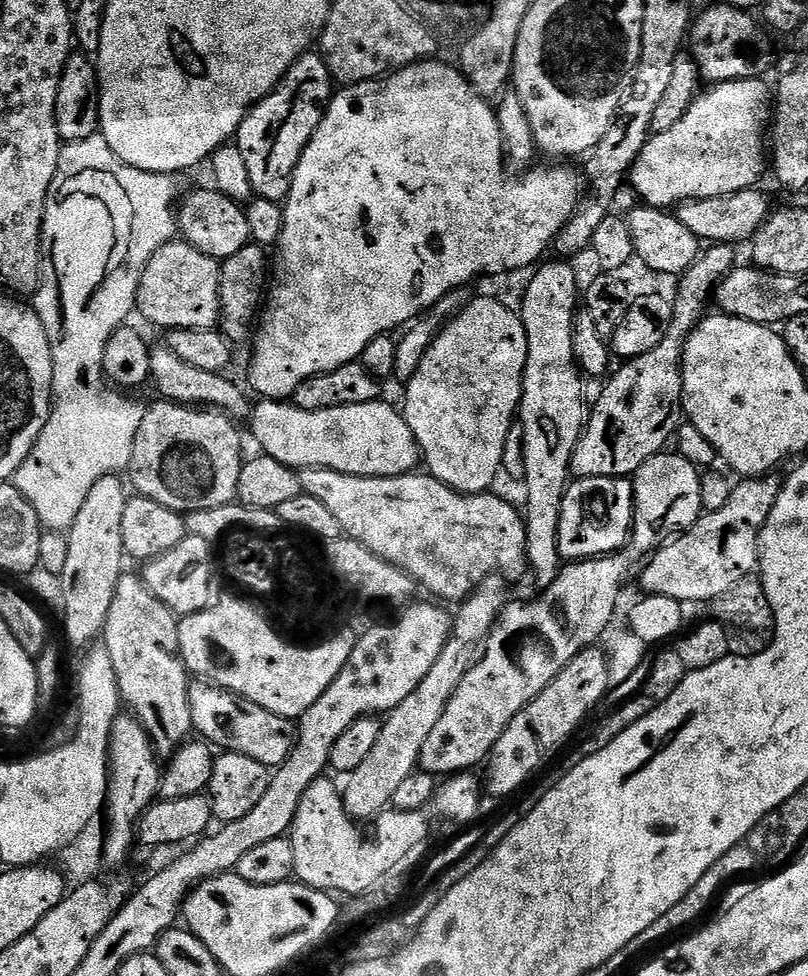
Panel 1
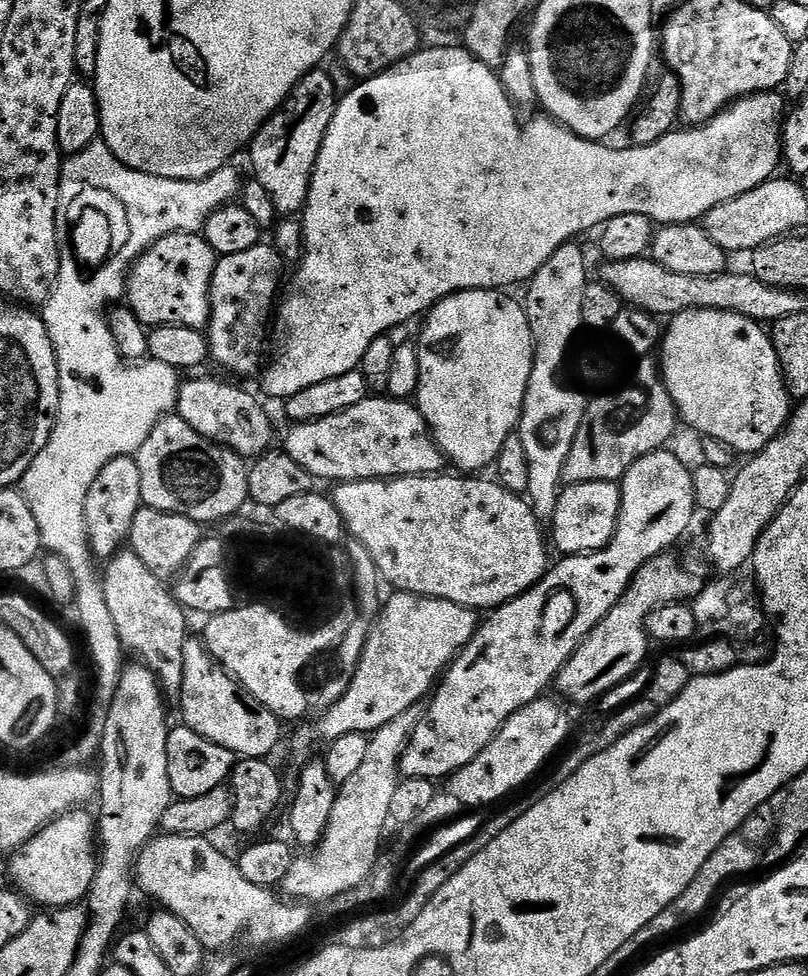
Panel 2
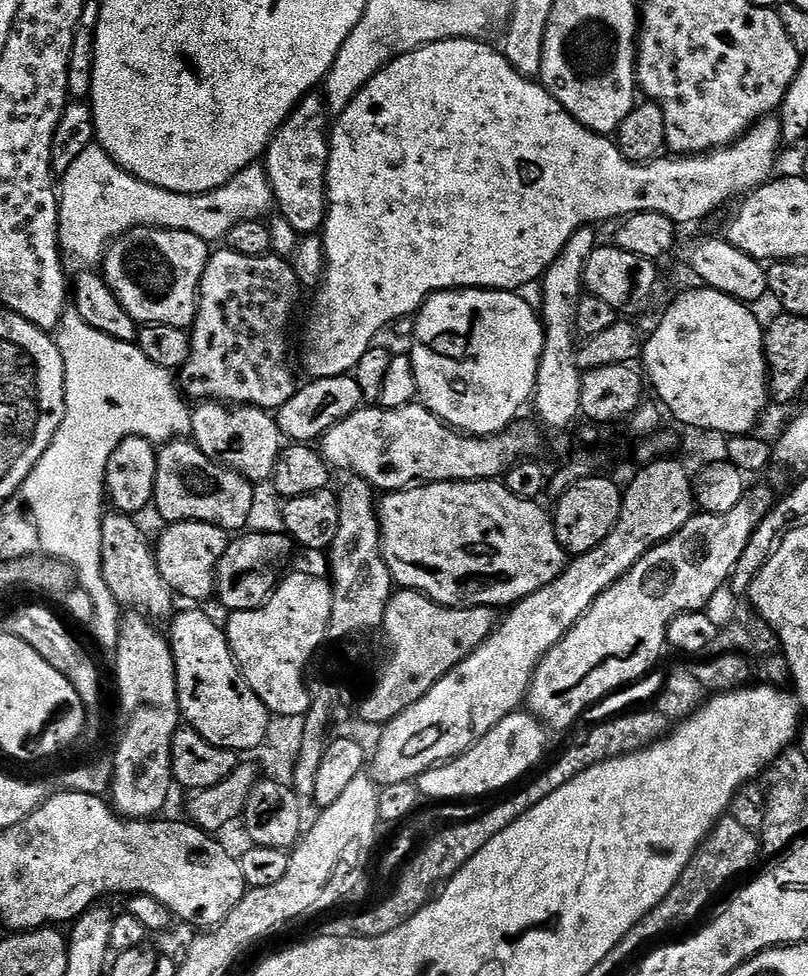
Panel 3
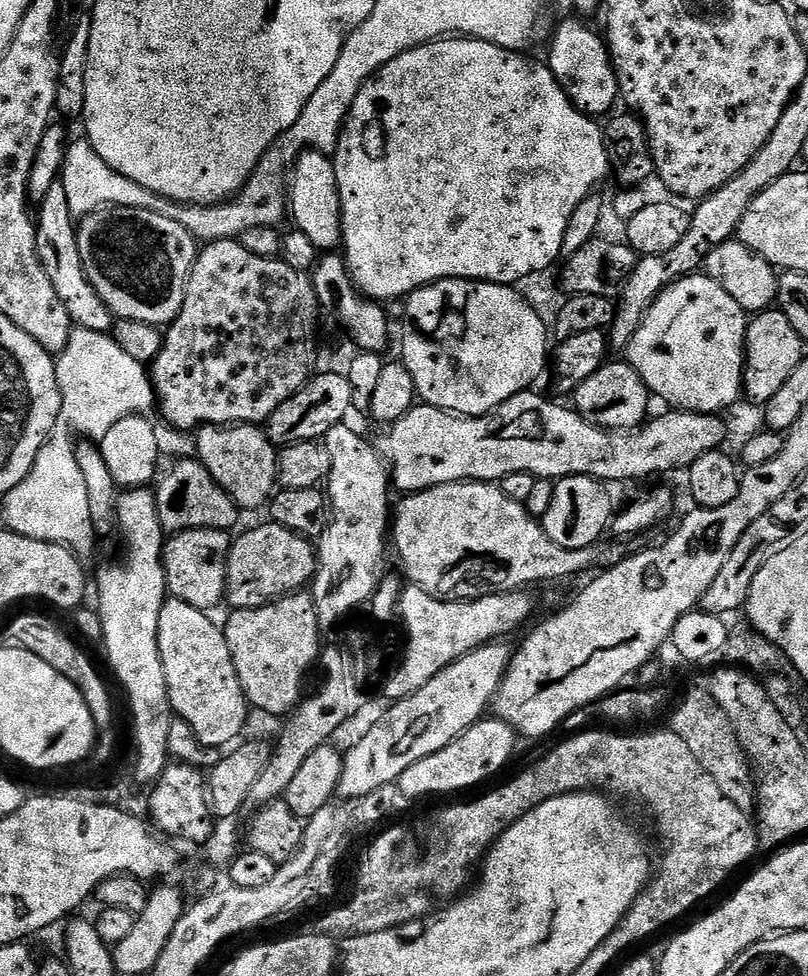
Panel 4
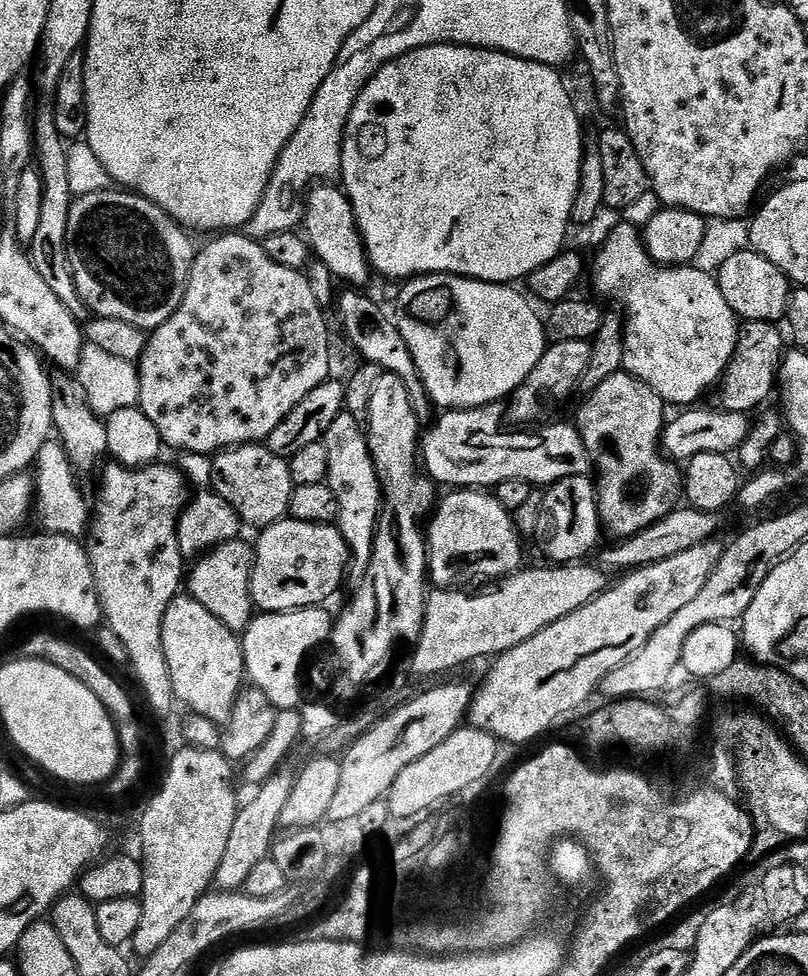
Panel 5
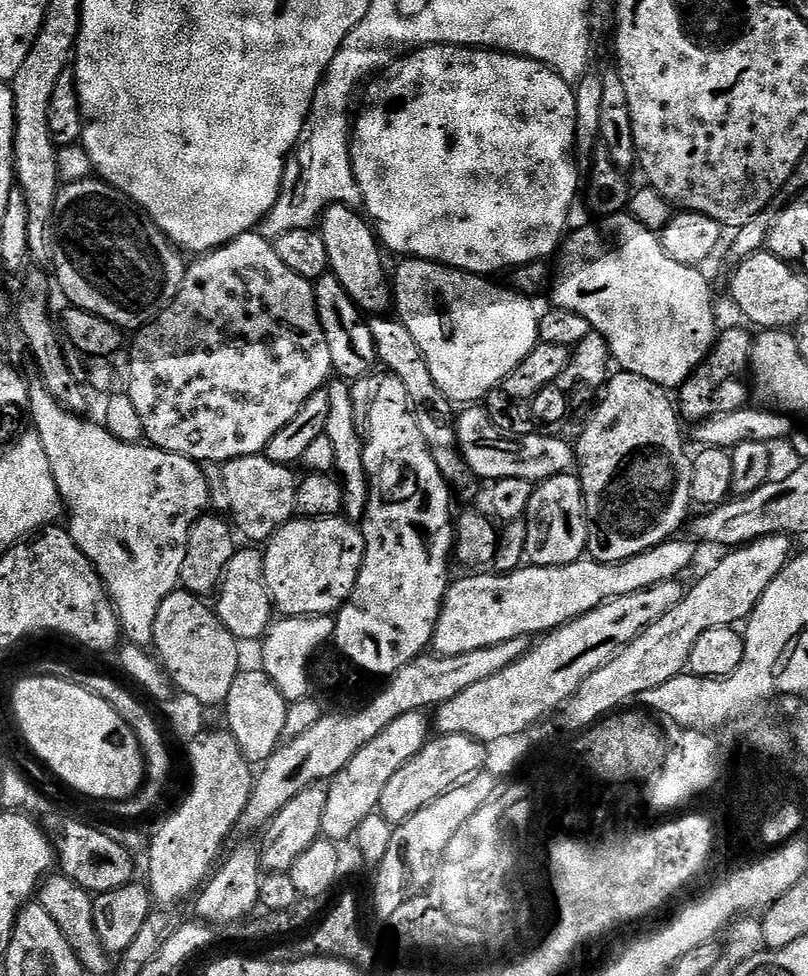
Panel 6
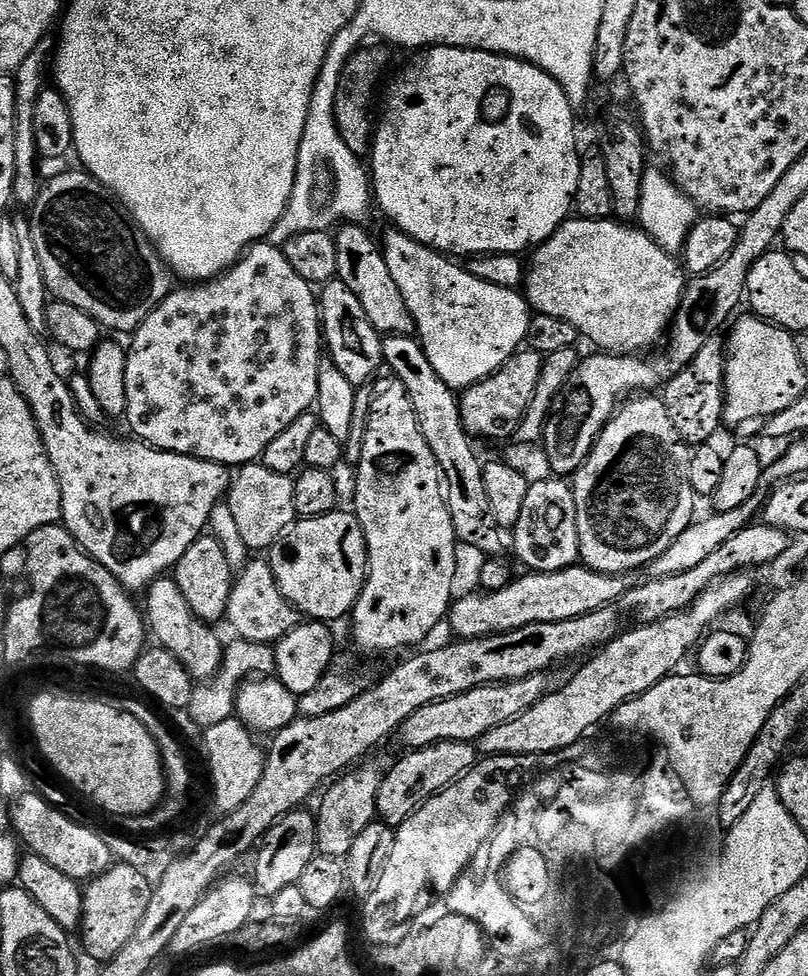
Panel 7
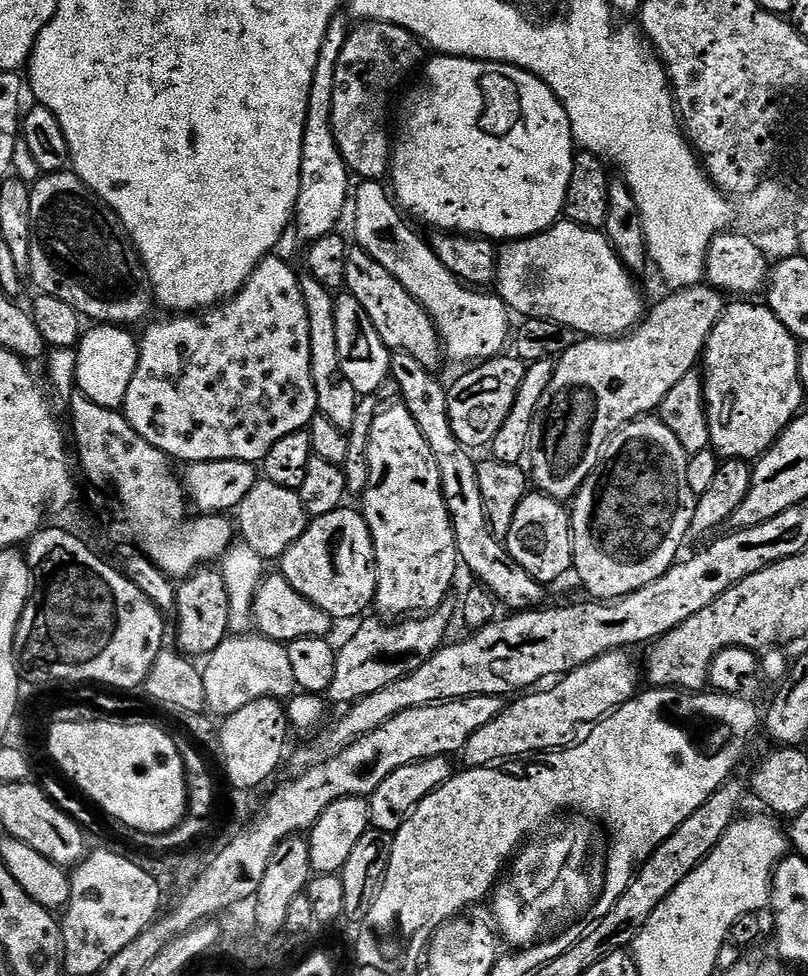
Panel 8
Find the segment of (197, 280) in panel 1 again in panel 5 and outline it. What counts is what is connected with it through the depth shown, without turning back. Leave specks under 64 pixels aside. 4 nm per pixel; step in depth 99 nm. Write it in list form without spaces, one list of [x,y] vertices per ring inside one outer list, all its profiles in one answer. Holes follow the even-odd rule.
[[[103,188],[94,194],[82,194],[73,199],[70,220],[66,222],[66,246],[70,258],[70,270],[78,286],[78,294],[87,305],[89,313],[106,318],[122,318],[134,326],[151,330],[162,326],[178,306],[188,289],[192,263],[197,249],[187,231],[177,224],[156,204],[135,192]]]

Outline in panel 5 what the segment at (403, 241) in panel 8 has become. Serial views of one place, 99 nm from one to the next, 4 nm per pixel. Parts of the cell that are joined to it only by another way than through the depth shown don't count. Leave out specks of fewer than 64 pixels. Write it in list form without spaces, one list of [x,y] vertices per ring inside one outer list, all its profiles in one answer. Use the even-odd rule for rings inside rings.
[[[432,272],[428,276],[413,276],[401,288],[404,289],[400,292],[400,316],[398,315],[400,333],[402,338],[406,338],[406,346],[410,346],[410,354],[414,358],[414,366],[418,366],[418,374],[424,383],[427,399],[433,400],[440,410],[482,408],[486,404],[496,404],[503,396],[511,397],[516,389],[526,382],[526,378],[530,378],[530,370],[538,366],[538,358],[542,358],[546,347],[546,324],[542,316],[528,305],[529,297],[523,291],[515,292],[517,289],[507,284],[487,284],[481,280],[470,280],[467,276],[448,276],[444,272]]]

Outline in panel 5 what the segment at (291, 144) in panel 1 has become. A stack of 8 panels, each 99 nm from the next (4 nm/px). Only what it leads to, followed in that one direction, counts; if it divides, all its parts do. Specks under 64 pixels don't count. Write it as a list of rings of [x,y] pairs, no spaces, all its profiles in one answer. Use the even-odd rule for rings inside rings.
[[[320,182],[309,191],[304,201],[304,219],[302,232],[312,249],[315,259],[321,260],[337,281],[348,286],[364,286],[374,269],[368,262],[368,251],[364,248],[364,239],[352,209],[352,203],[344,193],[343,187],[332,182]]]

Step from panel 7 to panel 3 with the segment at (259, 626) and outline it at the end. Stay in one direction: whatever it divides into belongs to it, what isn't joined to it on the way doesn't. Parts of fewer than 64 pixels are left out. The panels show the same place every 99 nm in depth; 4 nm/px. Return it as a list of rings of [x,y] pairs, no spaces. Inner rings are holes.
[[[197,520],[169,523],[165,528],[168,529],[161,534],[160,541],[154,544],[156,565],[162,578],[177,597],[185,596],[192,600],[188,602],[200,602],[196,600],[204,600],[208,595],[211,597],[216,586],[216,567],[230,543],[229,533],[218,526]]]

